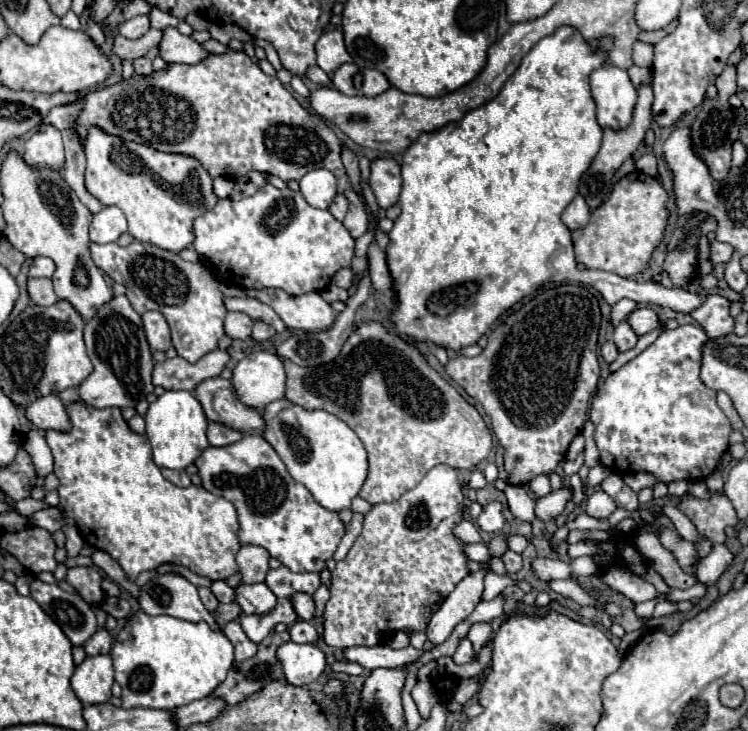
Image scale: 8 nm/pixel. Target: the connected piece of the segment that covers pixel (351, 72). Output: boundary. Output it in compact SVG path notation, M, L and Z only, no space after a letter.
M343 64L335 70L333 86L347 96L379 96L391 84L389 80L373 68L359 68L357 64Z

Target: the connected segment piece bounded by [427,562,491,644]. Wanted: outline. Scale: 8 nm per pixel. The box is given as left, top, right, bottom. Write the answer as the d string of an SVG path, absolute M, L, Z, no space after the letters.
M483 562L483 568L469 572L445 598L443 606L431 616L427 626L427 636L433 644L443 644L451 636L453 628L473 612L477 602L481 602L483 580L489 572L489 562Z

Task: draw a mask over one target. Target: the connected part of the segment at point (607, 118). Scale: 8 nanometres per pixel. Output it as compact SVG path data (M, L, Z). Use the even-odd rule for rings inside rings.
M603 64L591 74L591 90L597 102L599 126L625 130L637 104L637 88L631 84L627 72L613 64Z

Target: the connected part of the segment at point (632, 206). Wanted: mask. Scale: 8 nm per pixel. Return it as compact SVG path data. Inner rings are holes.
M631 172L621 178L607 202L601 204L585 228L573 232L575 260L585 268L615 272L623 278L631 278L649 266L653 250L661 244L667 228L667 192L665 188L645 172Z

